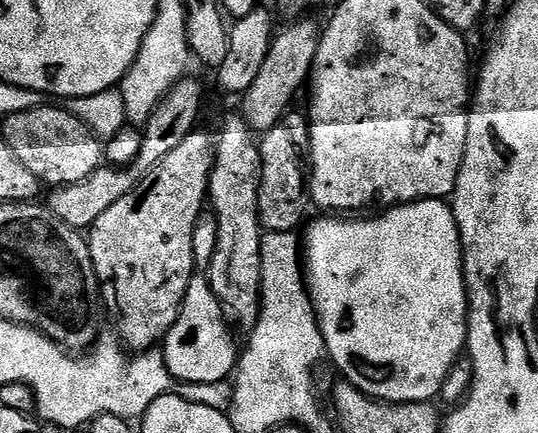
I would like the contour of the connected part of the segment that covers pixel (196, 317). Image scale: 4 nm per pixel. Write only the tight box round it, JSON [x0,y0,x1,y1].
[161,274,241,383]

